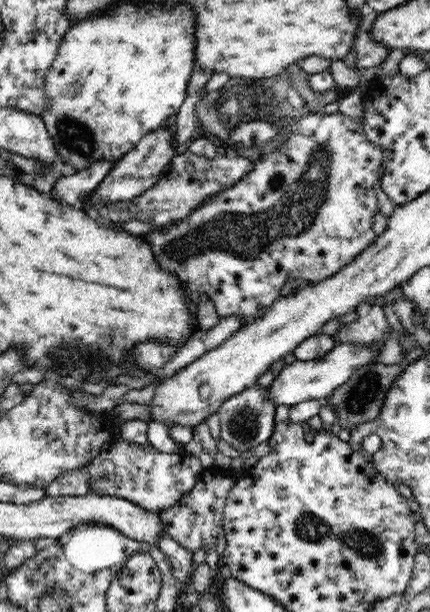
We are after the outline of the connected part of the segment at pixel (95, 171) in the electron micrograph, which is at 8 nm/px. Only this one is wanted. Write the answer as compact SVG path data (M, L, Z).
M100 159L92 163L90 167L75 172L73 175L62 176L60 181L54 185L52 197L58 199L60 203L80 206L80 197L94 190L102 181L106 174L116 163L114 159Z

